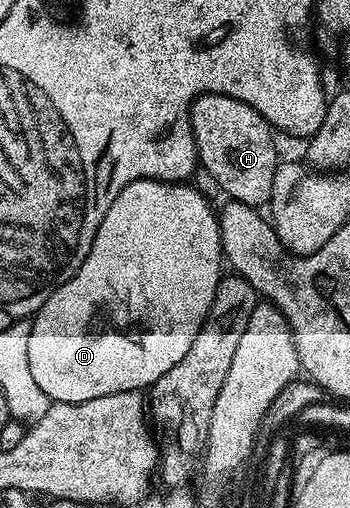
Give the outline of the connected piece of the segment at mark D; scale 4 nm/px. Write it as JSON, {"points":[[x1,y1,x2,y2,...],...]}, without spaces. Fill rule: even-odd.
{"points":[[144,178,138,182,127,184,119,196,107,208,99,228,95,232,95,240,91,244,89,254,83,260,81,267,50,296,37,311,29,327,27,340,27,361,35,382,53,402,82,402,95,400,99,396,111,396,115,392,131,392,132,390,148,391,187,352,191,349,191,340,205,323,207,312,211,308,211,300,215,300,215,292,220,284,223,271,223,255,221,252,221,223,215,210,209,207,210,199,202,194,193,184,178,184,175,182,156,182,153,178]]}

